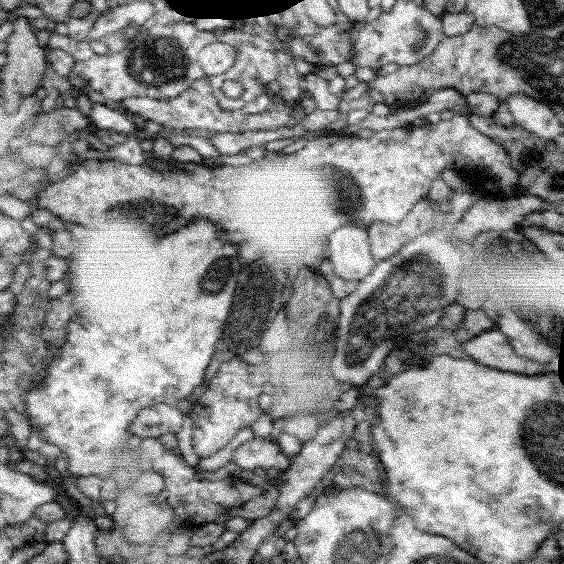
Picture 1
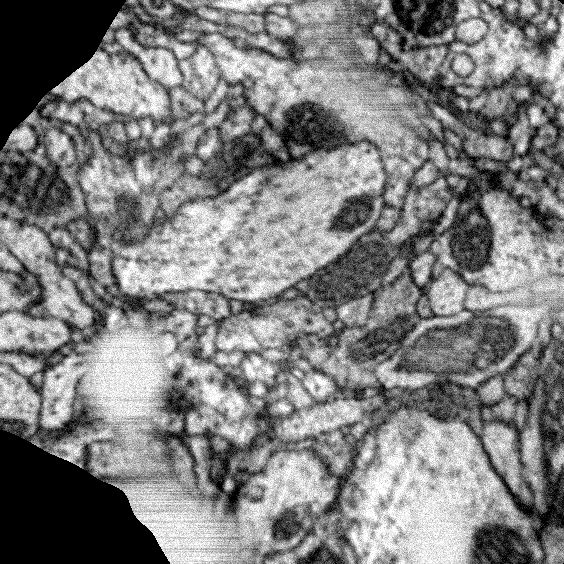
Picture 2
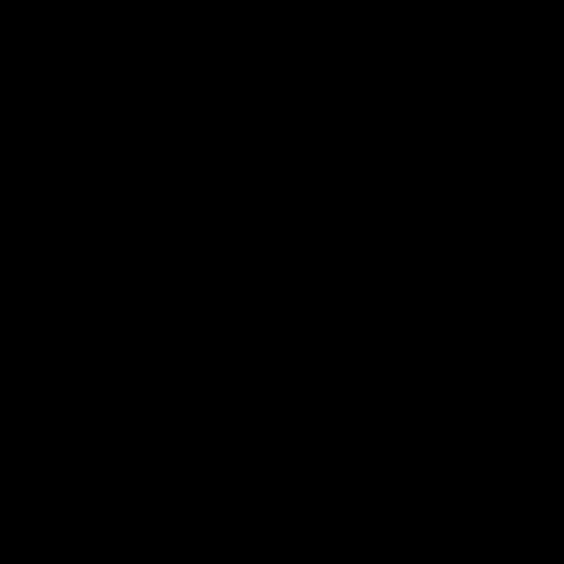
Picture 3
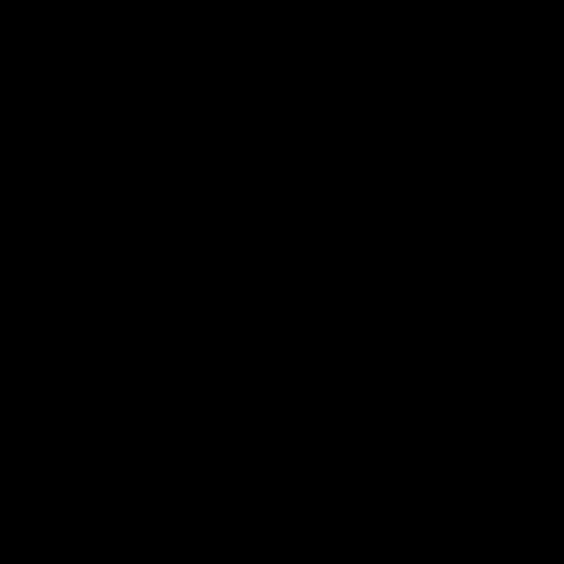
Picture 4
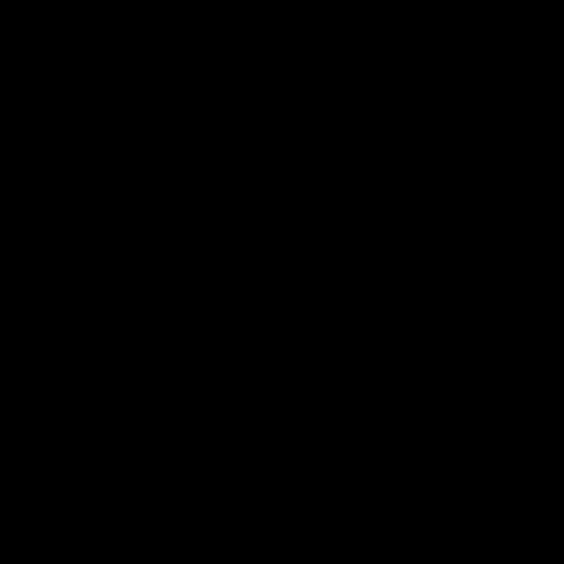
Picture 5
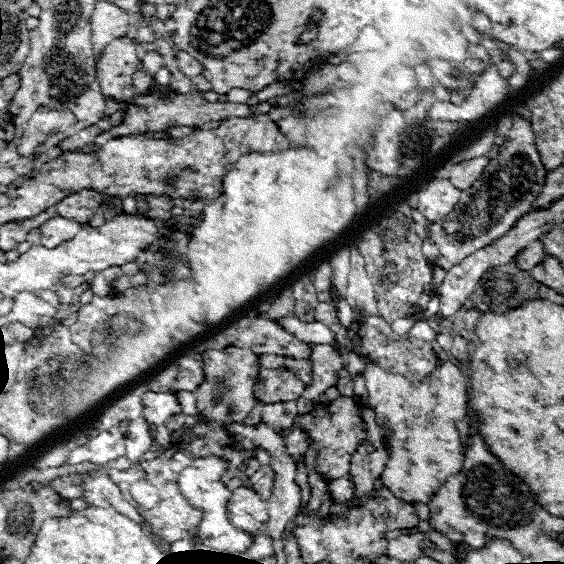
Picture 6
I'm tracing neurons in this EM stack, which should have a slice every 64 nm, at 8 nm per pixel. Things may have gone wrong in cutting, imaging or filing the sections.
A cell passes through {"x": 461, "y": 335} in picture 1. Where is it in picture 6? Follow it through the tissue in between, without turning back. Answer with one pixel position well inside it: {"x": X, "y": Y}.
{"x": 551, "y": 273}

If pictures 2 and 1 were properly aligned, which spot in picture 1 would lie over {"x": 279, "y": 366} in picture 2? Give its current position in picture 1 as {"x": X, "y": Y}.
{"x": 260, "y": 434}

